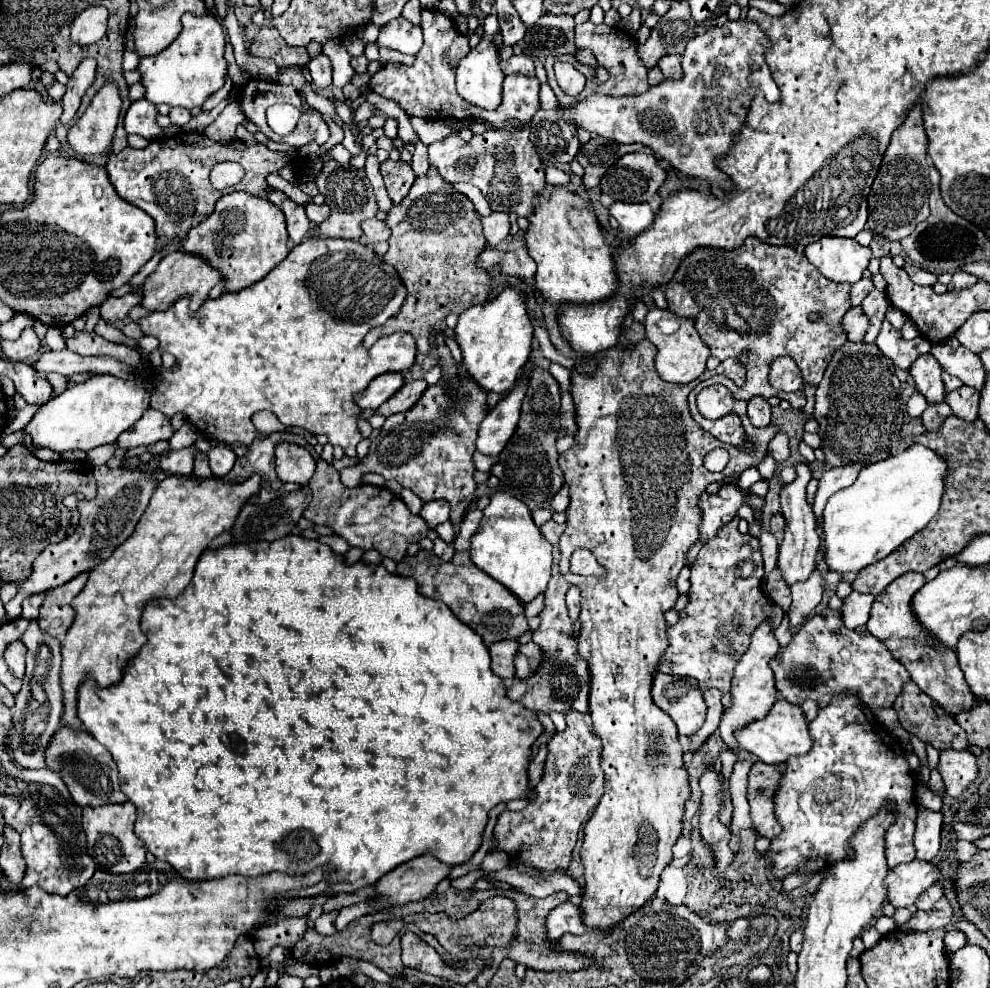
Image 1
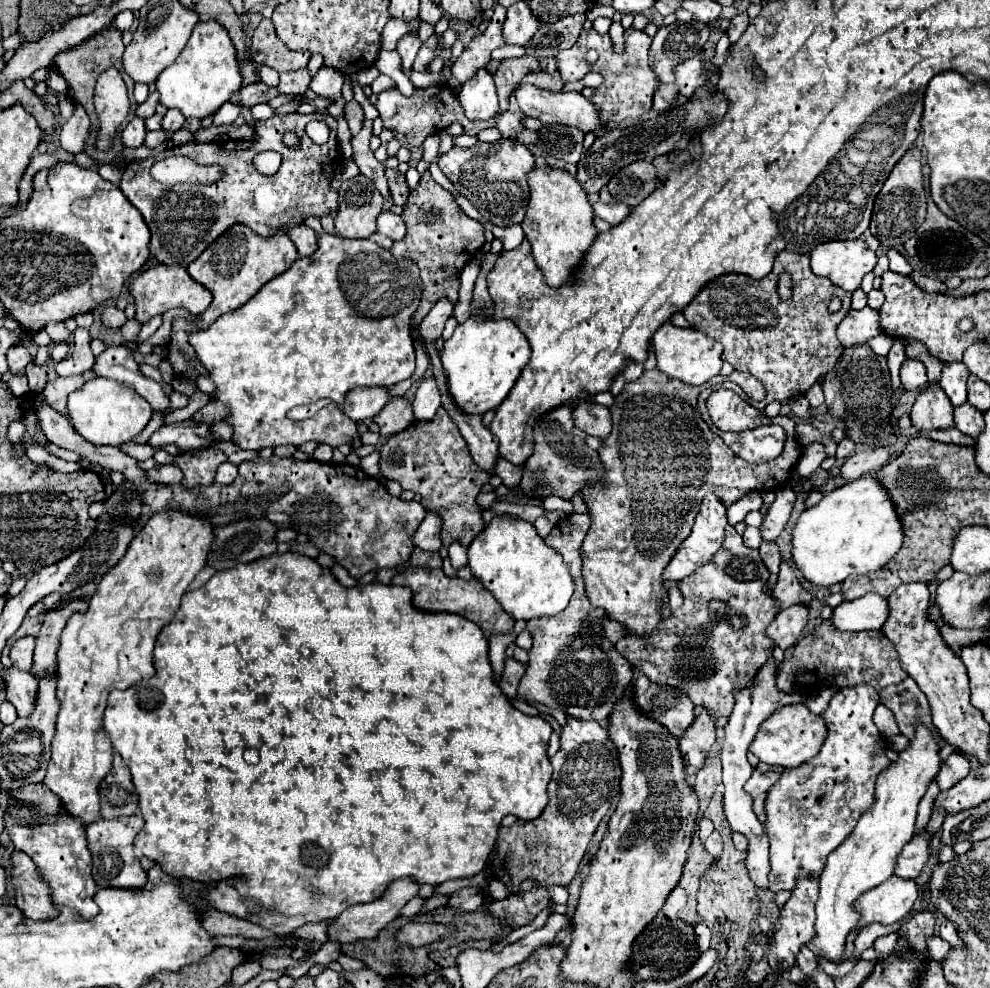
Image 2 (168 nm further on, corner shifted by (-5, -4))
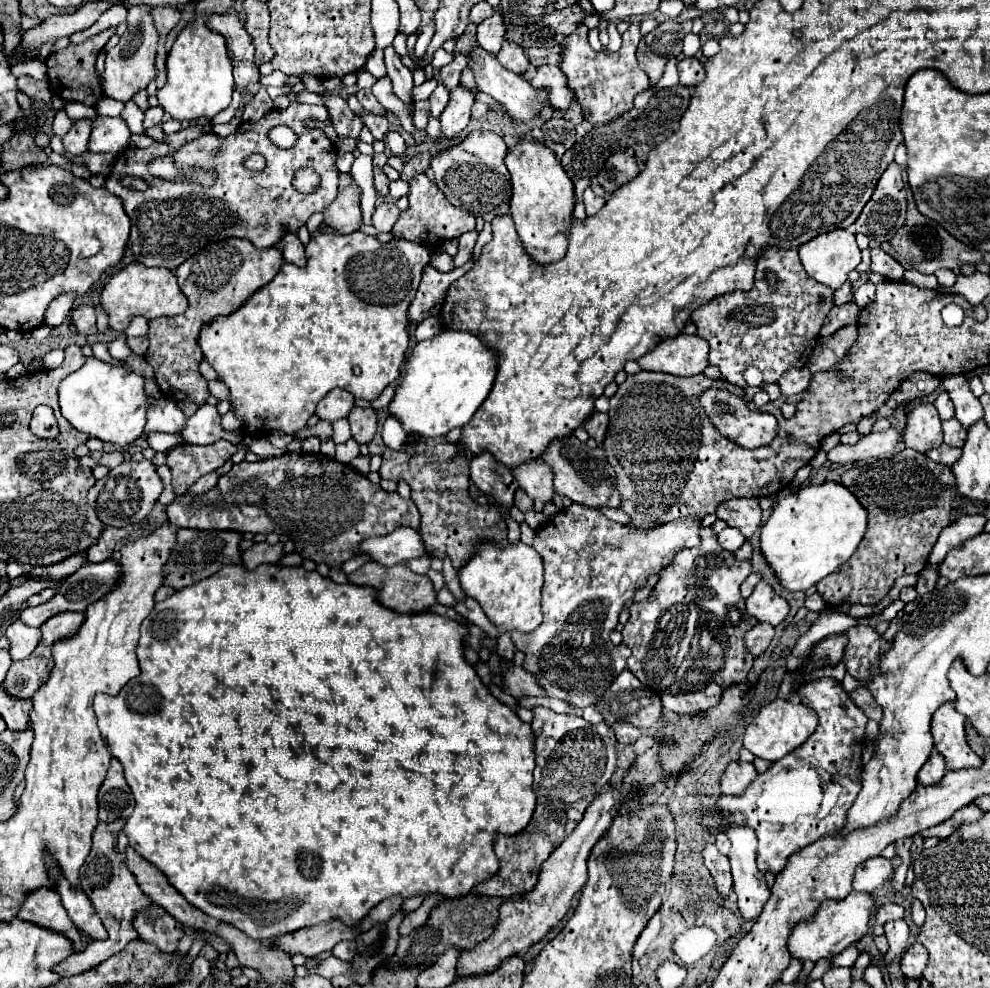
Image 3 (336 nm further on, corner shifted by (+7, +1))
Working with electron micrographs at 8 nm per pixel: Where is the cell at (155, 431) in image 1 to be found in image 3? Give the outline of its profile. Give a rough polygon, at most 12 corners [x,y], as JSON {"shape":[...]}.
{"shape":[[202,405],[180,431],[182,441],[240,443],[240,431],[224,431],[214,405]]}

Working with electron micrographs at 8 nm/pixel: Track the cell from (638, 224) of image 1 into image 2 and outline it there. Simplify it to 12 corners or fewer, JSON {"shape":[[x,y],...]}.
{"shape":[[594,202],[596,216],[612,226],[630,210],[626,204]]}

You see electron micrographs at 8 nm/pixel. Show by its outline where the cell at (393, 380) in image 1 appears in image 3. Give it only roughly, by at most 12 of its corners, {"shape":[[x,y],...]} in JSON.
{"shape":[[332,389],[316,407],[324,421],[348,417],[354,395]]}

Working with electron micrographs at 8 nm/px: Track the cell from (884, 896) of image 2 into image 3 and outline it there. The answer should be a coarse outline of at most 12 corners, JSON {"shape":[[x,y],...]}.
{"shape":[[874,897],[828,899],[792,935],[792,957],[834,957],[868,933]]}

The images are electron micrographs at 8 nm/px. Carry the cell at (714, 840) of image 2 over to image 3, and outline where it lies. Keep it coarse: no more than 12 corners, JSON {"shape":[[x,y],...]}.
{"shape":[[714,843],[702,851],[720,897],[732,887],[730,863]]}

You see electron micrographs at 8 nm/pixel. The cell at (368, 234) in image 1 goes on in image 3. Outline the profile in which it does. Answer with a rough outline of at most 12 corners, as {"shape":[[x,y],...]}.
{"shape":[[382,203],[372,215],[378,233],[388,233],[400,215],[394,203]]}

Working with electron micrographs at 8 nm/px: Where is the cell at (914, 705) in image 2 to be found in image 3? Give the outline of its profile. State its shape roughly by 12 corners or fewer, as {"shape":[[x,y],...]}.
{"shape":[[860,685],[852,701],[868,719],[882,721],[880,705],[872,699],[868,687]]}

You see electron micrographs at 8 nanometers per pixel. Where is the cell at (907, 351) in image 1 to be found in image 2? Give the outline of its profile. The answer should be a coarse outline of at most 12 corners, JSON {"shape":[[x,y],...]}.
{"shape":[[904,360],[900,380],[904,392],[918,392],[928,384],[920,360]]}

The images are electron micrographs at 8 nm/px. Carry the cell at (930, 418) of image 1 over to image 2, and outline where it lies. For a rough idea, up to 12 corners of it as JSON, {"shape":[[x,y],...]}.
{"shape":[[958,428],[934,430],[928,434],[936,442],[974,448],[974,440]]}

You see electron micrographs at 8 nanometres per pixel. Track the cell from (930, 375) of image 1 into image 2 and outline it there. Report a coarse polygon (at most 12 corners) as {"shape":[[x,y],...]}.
{"shape":[[944,390],[916,396],[910,420],[918,432],[954,426]]}

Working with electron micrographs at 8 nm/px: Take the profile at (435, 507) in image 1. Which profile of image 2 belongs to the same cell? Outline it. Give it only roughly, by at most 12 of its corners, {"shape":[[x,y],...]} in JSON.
{"shape":[[426,512],[414,544],[424,552],[438,552],[440,516]]}

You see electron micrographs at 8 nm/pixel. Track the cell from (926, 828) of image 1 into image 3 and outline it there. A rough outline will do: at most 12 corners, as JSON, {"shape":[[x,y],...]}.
{"shape":[[872,857],[858,865],[854,889],[882,887],[894,873],[892,861]]}

